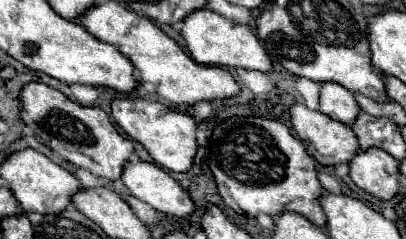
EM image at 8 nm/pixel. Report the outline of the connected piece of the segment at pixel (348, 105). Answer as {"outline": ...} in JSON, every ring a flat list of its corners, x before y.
{"outline":[[322,83,320,87,320,107,318,107,324,115,342,121,346,125,354,123,356,115,358,115,358,103,354,101,354,95,344,89,342,85,336,83]]}

